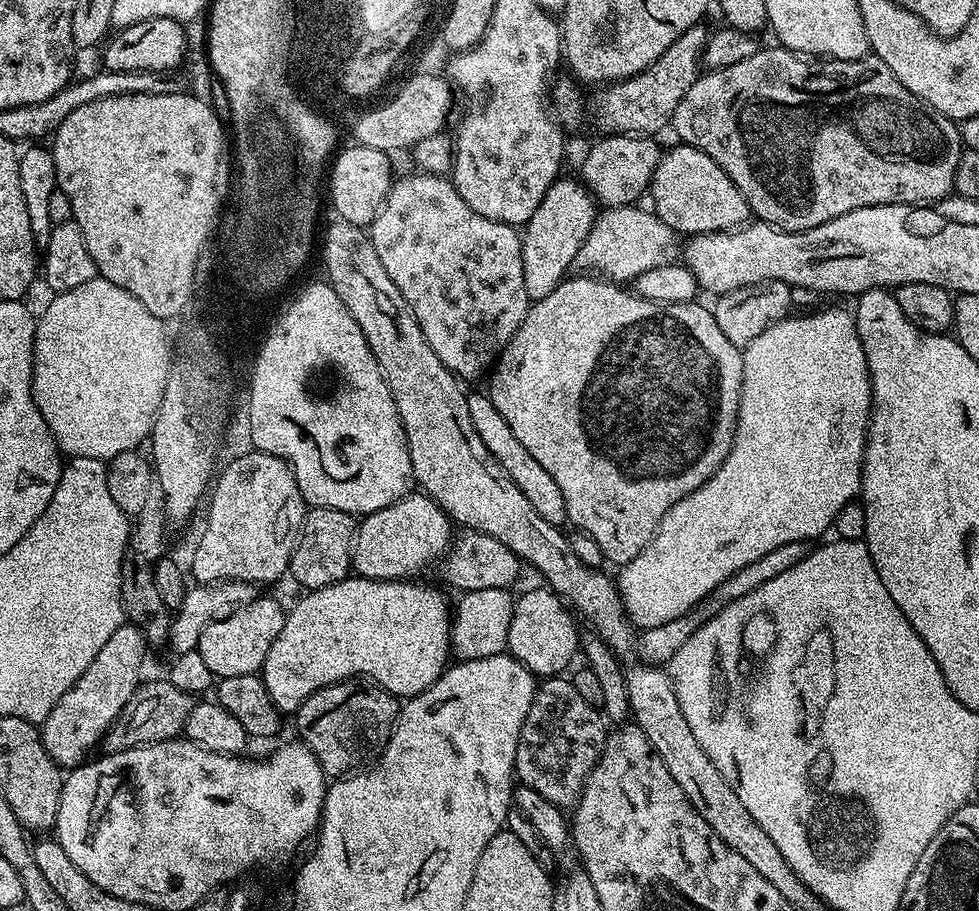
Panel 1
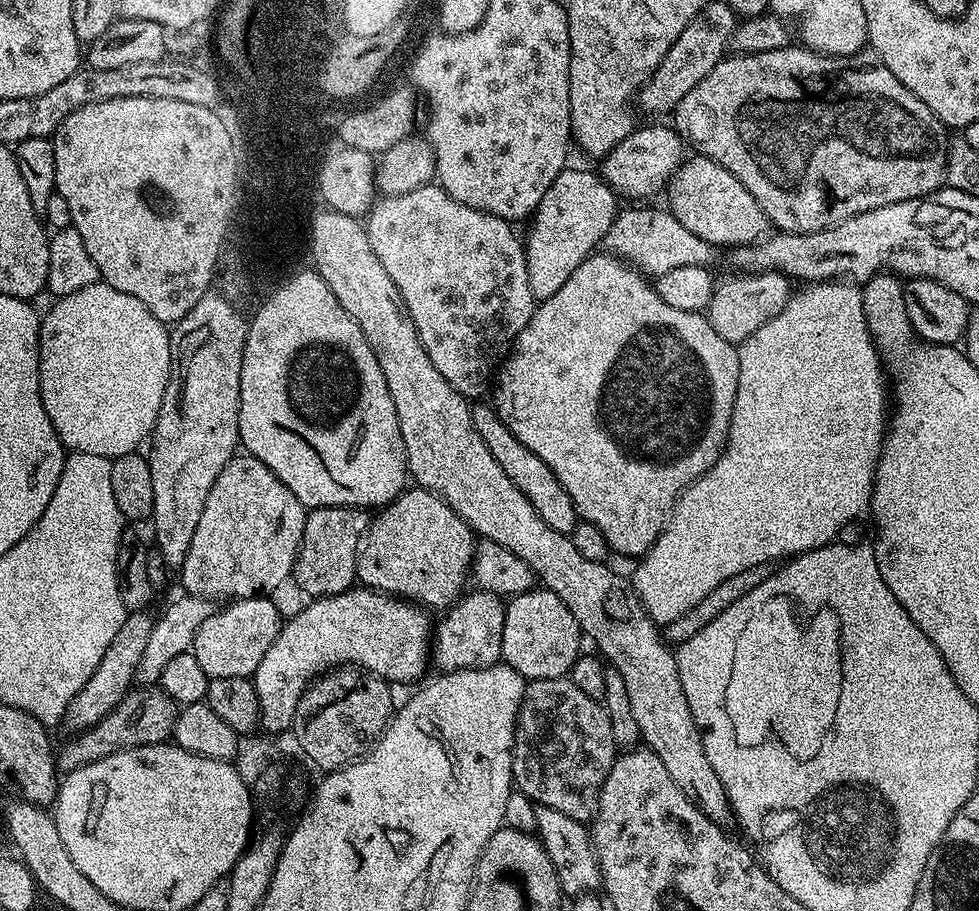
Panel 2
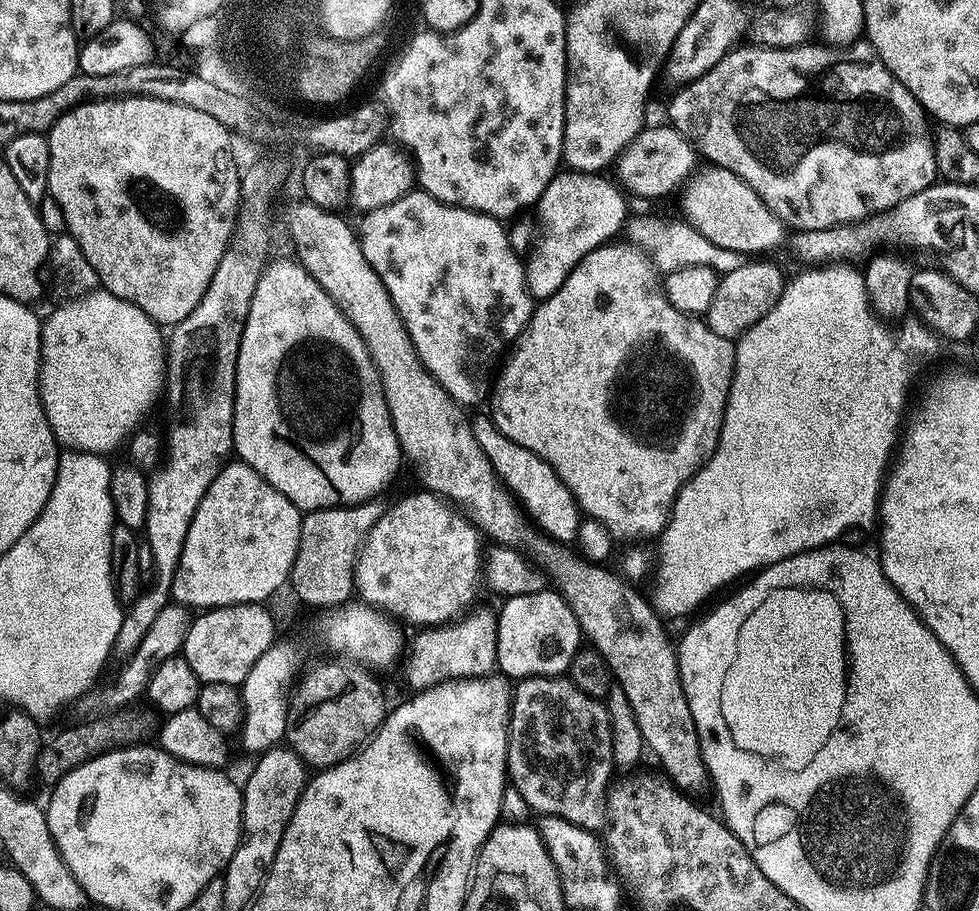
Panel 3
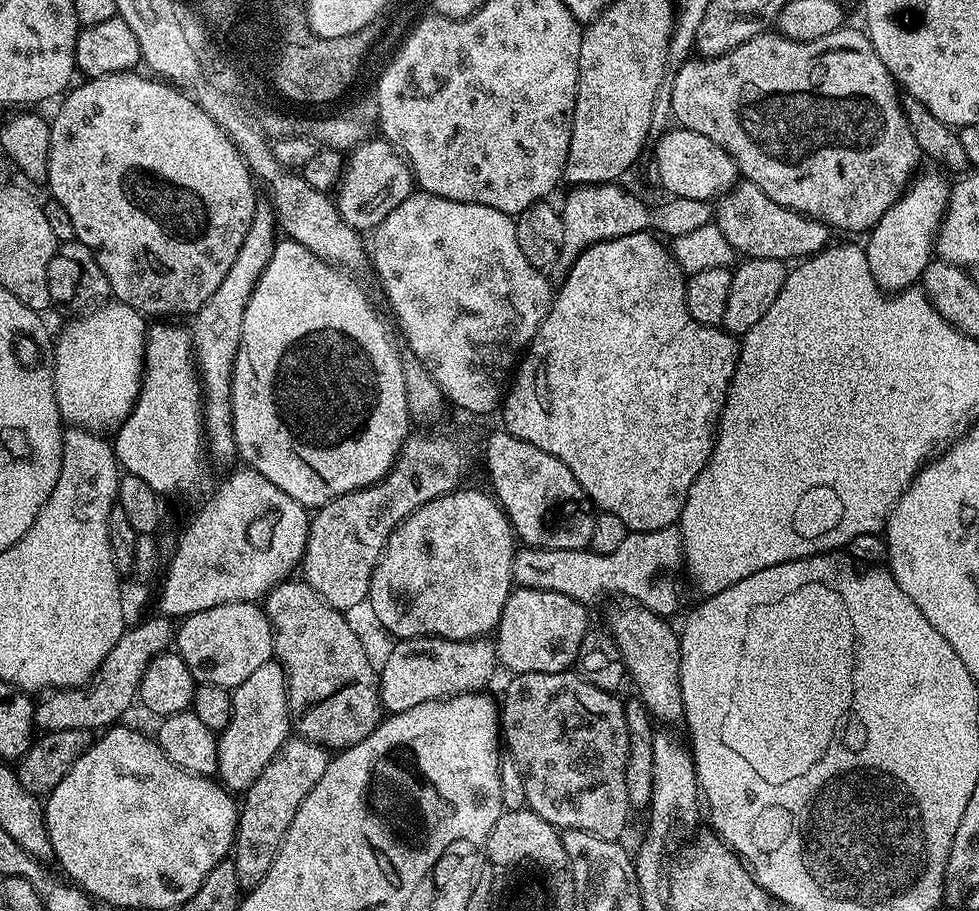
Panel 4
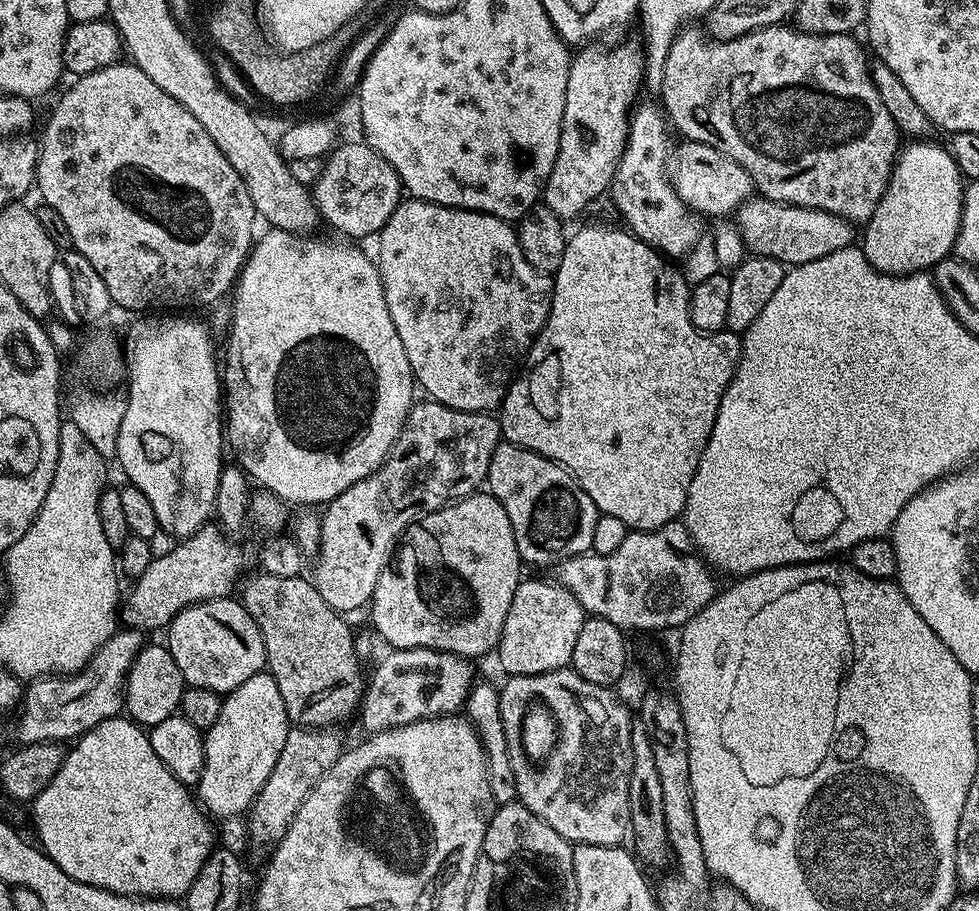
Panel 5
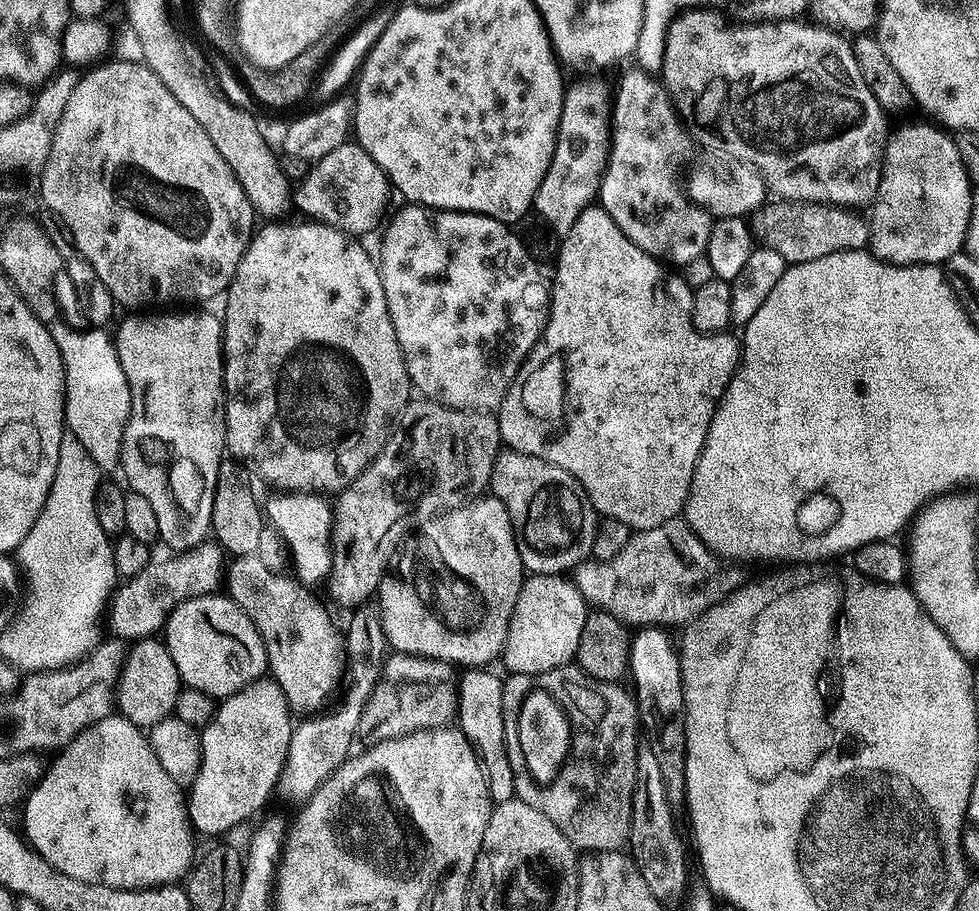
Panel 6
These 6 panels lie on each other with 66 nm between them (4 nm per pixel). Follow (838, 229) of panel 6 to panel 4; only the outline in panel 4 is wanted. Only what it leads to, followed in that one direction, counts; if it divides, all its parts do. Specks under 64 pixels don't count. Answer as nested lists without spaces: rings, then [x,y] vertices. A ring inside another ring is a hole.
[[[737,183],[728,194],[720,208],[718,204],[715,209],[714,223],[737,253],[745,252],[743,255],[748,258],[784,260],[787,252],[792,256],[800,256],[796,258],[811,258],[829,247],[829,225],[778,206],[757,184]],[[787,236],[788,240],[784,240]]]

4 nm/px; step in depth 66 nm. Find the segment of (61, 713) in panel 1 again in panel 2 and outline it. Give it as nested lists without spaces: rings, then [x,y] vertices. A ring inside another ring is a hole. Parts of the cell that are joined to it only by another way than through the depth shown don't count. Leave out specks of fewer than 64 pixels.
[[[143,611],[127,613],[118,634],[114,634],[114,642],[110,642],[108,652],[102,658],[98,670],[94,670],[90,682],[86,682],[86,686],[82,686],[79,694],[68,703],[66,724],[69,724],[72,730],[83,730],[97,724],[107,712],[111,712],[124,699],[126,693],[133,687],[136,670],[140,667],[142,650],[146,650],[150,624],[150,620],[147,620],[144,615]]]

